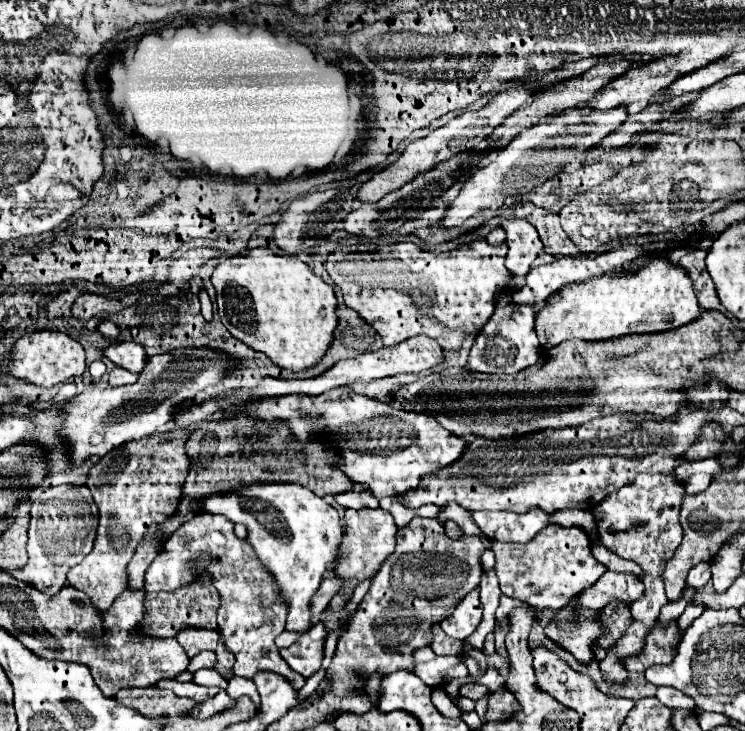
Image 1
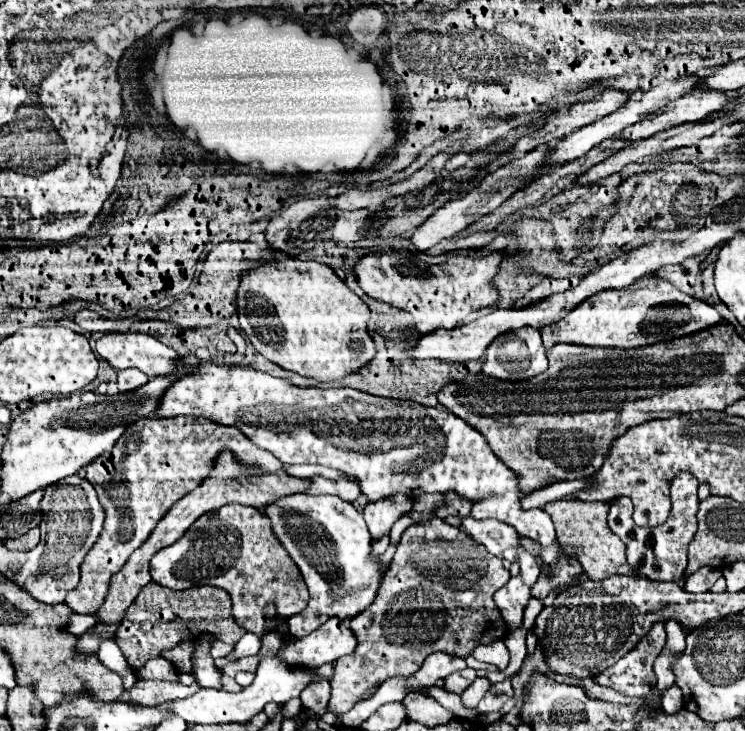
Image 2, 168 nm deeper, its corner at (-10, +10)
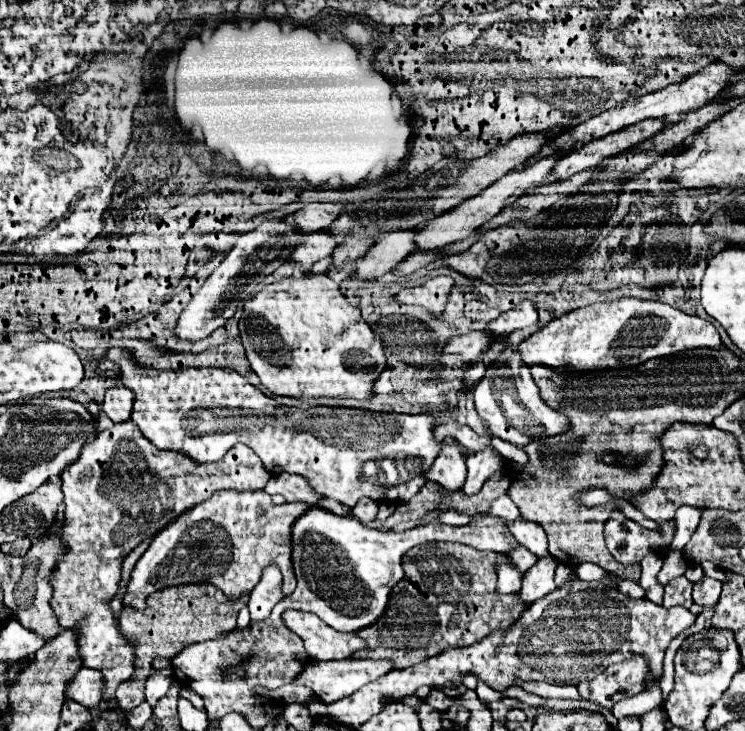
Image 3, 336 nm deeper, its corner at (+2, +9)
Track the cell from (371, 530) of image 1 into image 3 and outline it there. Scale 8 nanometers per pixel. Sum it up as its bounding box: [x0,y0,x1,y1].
[352,499,378,523]

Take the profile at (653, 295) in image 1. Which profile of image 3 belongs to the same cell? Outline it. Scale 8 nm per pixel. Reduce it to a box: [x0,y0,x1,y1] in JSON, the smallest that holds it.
[518,297,722,373]

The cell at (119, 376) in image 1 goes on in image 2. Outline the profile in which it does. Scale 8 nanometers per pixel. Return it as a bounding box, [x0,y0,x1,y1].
[118,368,148,392]

